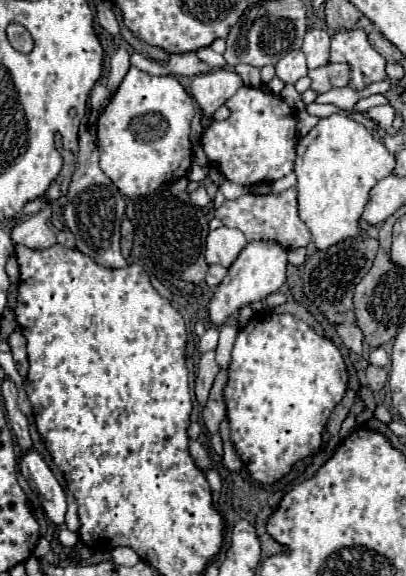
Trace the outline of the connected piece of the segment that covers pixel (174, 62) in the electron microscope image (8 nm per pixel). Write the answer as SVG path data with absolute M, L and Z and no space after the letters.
M185 52L185 54L171 54L167 62L167 70L177 76L197 76L209 72L211 66L201 62L195 52Z

